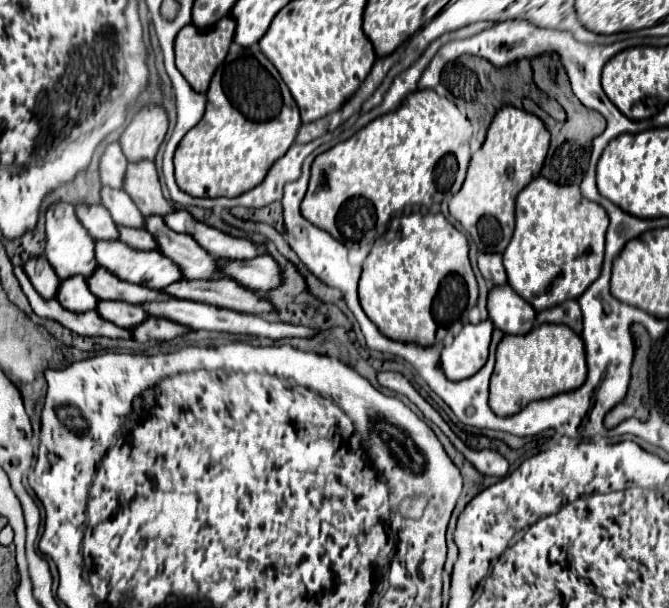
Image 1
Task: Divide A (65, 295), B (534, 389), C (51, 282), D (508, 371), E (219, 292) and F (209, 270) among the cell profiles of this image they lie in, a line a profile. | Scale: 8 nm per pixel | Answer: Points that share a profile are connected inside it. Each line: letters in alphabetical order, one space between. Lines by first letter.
A
B D
C
E
F

